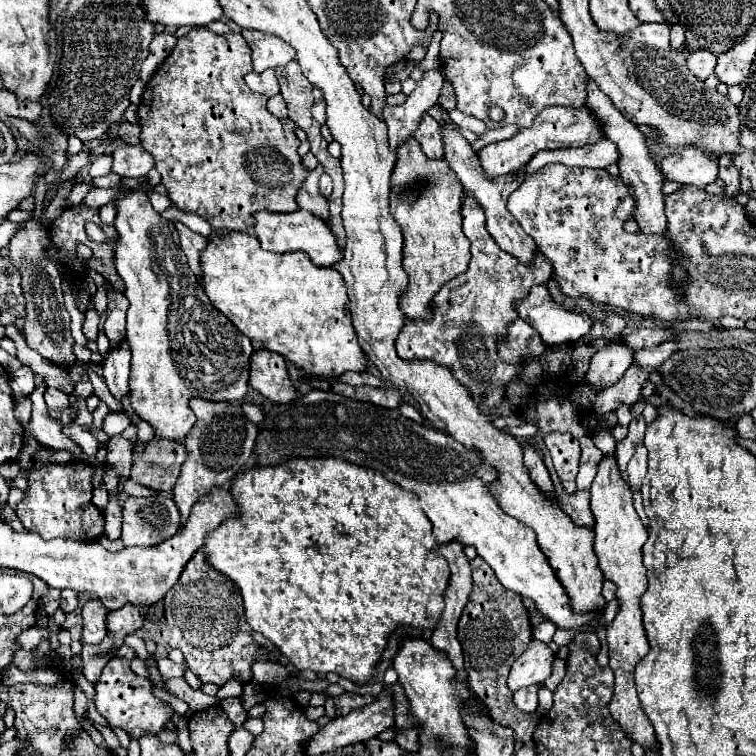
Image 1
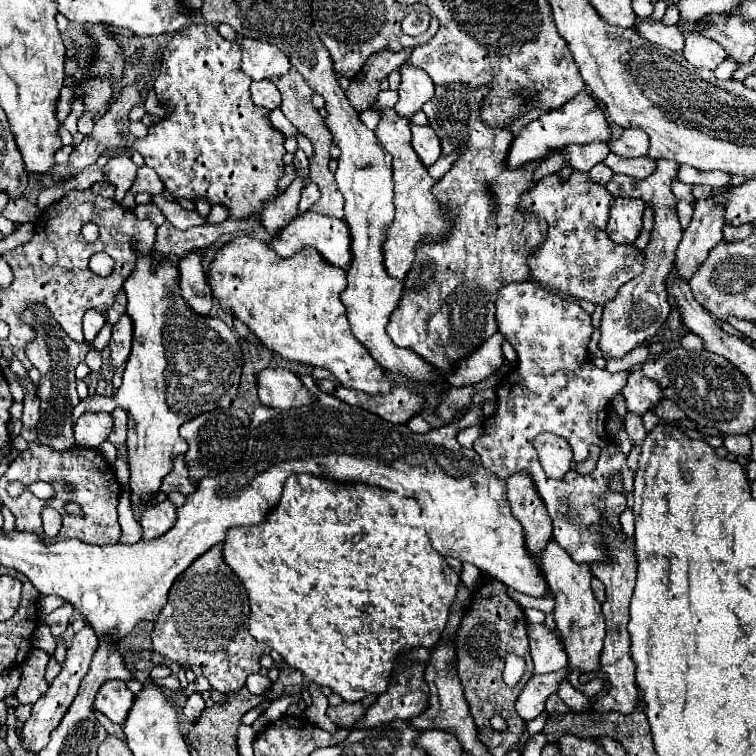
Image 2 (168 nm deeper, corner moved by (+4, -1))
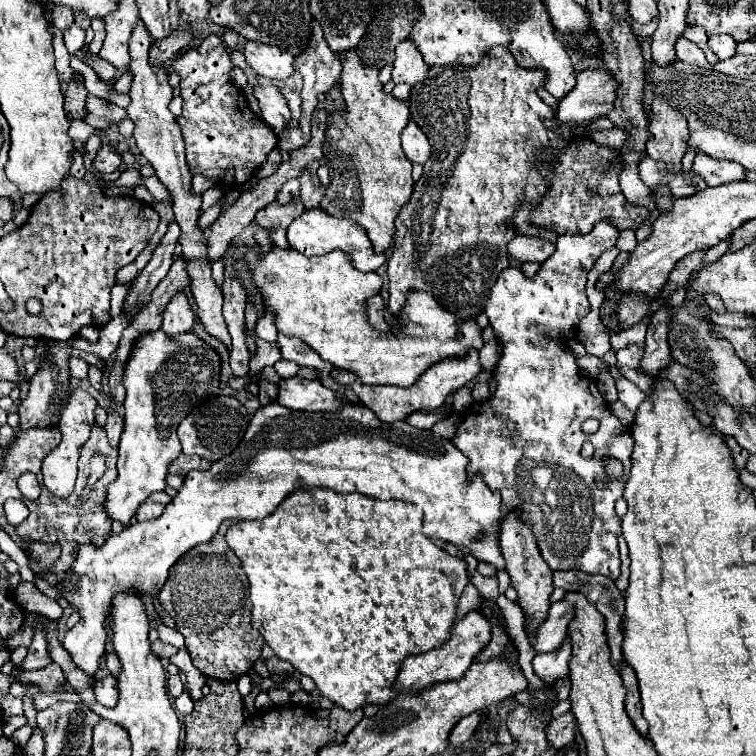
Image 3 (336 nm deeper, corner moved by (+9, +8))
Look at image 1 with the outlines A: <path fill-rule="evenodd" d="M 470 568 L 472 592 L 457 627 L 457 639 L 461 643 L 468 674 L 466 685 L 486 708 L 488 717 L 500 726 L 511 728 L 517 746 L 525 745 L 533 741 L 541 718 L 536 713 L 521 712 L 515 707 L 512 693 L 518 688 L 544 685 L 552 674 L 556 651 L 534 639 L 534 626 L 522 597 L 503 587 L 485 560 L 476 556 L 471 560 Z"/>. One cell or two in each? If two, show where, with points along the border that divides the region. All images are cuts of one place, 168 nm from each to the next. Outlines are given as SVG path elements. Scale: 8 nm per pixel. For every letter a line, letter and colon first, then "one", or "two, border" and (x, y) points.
A: two, border (534, 639), (509, 669), (506, 683), (513, 691)

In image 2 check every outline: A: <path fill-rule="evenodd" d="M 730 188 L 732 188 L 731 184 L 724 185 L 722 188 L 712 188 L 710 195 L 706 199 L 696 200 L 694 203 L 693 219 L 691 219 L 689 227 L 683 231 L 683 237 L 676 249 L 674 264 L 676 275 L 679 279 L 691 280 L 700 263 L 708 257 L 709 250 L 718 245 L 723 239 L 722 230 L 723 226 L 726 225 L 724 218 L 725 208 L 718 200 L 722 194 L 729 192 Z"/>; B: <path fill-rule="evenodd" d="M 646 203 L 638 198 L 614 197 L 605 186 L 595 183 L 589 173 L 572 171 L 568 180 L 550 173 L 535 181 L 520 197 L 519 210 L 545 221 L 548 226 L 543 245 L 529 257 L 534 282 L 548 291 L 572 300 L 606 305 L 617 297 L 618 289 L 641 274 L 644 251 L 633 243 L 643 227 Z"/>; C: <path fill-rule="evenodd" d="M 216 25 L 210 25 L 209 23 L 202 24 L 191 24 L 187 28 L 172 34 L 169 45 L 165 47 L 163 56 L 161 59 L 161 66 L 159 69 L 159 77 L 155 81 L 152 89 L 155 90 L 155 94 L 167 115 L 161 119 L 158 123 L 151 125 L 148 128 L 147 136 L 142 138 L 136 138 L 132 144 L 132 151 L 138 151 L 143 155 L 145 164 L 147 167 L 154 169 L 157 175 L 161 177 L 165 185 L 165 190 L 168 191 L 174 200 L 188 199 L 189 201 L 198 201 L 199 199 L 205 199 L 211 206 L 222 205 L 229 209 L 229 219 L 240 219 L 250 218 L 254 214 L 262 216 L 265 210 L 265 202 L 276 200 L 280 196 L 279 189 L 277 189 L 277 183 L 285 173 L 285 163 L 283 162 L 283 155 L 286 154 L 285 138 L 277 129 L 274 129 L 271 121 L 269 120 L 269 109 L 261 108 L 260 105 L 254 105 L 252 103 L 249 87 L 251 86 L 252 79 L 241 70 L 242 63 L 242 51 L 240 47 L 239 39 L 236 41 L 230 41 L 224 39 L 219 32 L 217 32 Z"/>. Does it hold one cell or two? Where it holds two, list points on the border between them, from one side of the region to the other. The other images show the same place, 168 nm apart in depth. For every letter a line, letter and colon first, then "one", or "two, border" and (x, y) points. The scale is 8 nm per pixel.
A: one
B: two, border (616, 198), (609, 210), (605, 232), (618, 243), (632, 244)
C: one

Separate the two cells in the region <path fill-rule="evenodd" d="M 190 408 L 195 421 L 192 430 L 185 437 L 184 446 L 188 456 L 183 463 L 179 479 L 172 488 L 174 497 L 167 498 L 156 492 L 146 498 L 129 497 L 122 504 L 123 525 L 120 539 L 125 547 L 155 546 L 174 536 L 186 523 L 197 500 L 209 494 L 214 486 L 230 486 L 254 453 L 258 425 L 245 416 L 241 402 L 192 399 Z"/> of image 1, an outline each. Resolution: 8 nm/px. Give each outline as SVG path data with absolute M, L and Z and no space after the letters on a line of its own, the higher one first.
M192 399L190 408L193 411L195 421L192 430L185 437L184 446L188 456L183 463L181 474L175 487L172 488L174 497L181 513L180 527L183 527L191 515L193 505L201 498L209 494L214 486L230 486L236 479L241 468L249 462L258 434L258 425L245 416L241 402L212 402L202 399Z
M158 492L146 498L129 497L122 504L123 520L121 541L125 547L150 547L171 538L180 530L181 513L172 498Z

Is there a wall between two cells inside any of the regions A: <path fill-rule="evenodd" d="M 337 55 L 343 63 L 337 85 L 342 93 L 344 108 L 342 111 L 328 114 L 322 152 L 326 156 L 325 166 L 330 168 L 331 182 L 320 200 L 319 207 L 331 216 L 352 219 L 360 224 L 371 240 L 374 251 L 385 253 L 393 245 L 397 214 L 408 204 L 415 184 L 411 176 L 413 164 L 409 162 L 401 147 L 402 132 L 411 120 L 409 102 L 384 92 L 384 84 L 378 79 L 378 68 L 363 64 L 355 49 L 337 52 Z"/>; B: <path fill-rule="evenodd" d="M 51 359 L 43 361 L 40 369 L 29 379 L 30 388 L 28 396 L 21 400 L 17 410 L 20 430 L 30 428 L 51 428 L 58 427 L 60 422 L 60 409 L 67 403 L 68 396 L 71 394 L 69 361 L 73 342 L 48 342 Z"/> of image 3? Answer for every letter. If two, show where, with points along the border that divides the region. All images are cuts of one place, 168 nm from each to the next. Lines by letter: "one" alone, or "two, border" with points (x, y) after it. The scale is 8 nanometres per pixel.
A: one
B: one

